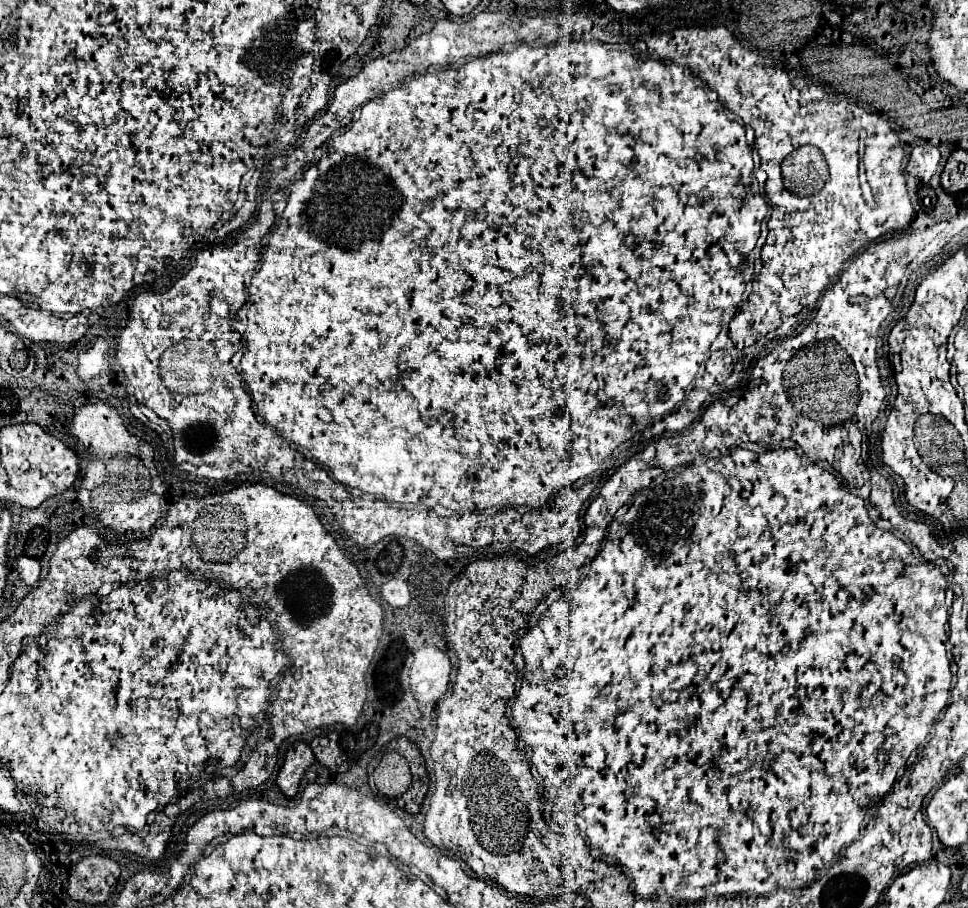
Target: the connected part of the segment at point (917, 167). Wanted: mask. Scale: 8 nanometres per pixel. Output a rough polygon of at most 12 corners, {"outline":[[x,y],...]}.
{"outline":[[937,147],[911,151],[905,173],[929,183],[939,165]]}

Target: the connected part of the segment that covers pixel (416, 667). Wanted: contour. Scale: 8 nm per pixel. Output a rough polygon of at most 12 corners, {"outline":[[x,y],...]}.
{"outline":[[433,645],[421,647],[409,671],[421,703],[447,691],[451,661]]}

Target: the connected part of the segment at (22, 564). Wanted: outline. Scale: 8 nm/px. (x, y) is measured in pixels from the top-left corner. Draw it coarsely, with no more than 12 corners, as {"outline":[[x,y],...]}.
{"outline":[[19,557],[17,571],[25,585],[35,585],[39,561]]}

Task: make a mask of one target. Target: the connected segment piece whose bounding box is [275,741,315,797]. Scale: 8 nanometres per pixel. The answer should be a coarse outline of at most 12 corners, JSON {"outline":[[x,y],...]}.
{"outline":[[307,743],[287,749],[275,779],[285,797],[297,793],[315,755]]}

